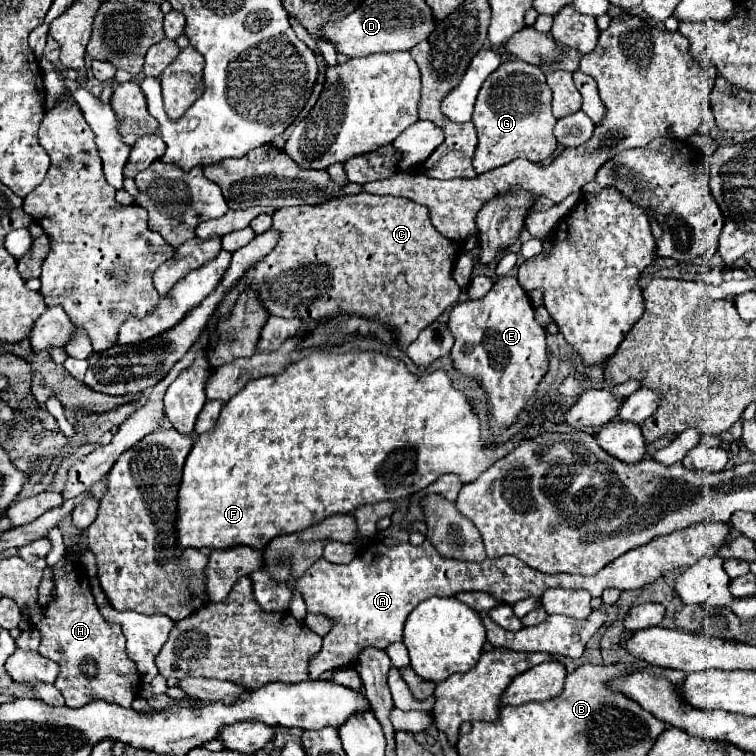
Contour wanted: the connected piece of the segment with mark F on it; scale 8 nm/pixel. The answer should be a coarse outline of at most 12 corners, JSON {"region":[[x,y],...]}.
{"region":[[312,352],[200,434],[180,548],[476,480],[444,368]]}

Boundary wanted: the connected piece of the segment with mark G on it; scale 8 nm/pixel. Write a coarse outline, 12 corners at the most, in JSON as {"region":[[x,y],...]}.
{"region":[[502,62],[472,122],[474,170],[544,162],[558,146],[540,66]]}

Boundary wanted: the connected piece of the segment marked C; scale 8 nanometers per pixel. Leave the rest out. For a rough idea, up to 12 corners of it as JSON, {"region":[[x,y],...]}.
{"region":[[414,200],[280,208],[274,316],[358,314],[408,348],[456,304],[462,244]]}

